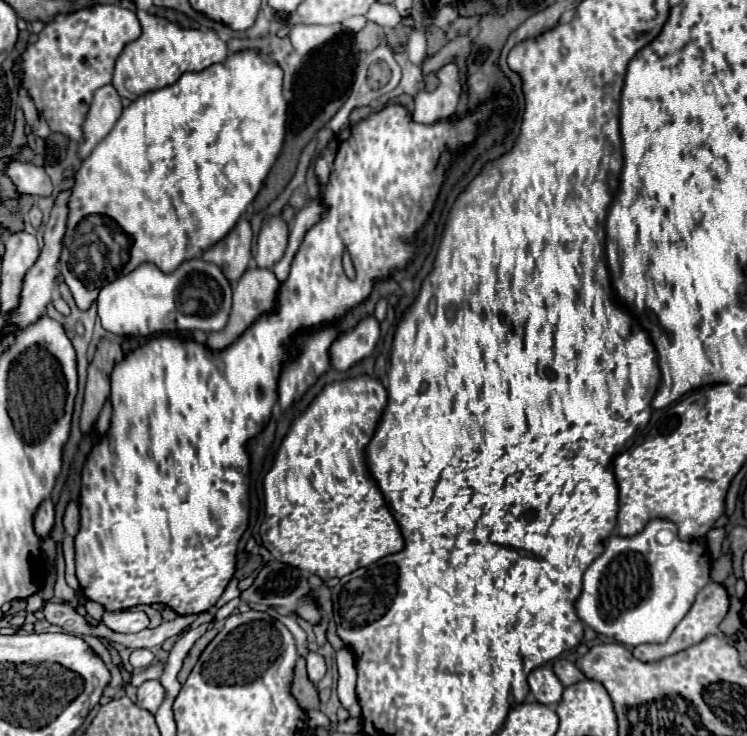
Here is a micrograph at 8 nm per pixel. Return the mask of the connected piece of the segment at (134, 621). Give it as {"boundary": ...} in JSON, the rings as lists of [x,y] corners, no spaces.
{"boundary":[[[130,609],[118,613],[104,611],[102,623],[114,633],[138,633],[148,627],[148,617],[142,611],[130,611]]]}

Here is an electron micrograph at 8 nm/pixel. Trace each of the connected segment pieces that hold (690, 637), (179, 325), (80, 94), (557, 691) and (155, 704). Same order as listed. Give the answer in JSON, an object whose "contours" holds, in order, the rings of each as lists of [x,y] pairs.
{"contours":[[[[710,581],[698,595],[696,595],[696,601],[694,605],[690,607],[690,611],[686,613],[686,617],[676,625],[676,629],[672,631],[672,635],[668,637],[666,643],[662,645],[638,645],[632,649],[632,655],[644,663],[650,663],[650,661],[658,661],[658,659],[664,659],[668,655],[674,655],[678,651],[684,651],[696,643],[700,643],[706,635],[720,635],[718,631],[718,623],[724,619],[728,611],[728,595],[726,595],[726,589],[714,581]]],[[[202,257],[190,259],[182,263],[174,273],[162,273],[152,263],[144,263],[136,267],[130,275],[118,277],[114,283],[108,283],[102,287],[98,295],[98,315],[102,319],[102,327],[106,331],[112,331],[116,335],[142,335],[150,337],[160,331],[220,331],[226,325],[230,307],[232,307],[232,287],[228,279],[224,277],[222,269],[210,261],[204,261]]],[[[98,5],[72,15],[58,15],[58,19],[38,33],[36,43],[28,45],[22,53],[22,63],[14,69],[22,71],[22,87],[28,89],[36,109],[52,131],[76,143],[82,141],[82,121],[86,119],[94,91],[112,83],[118,55],[140,33],[136,13],[122,5]]],[[[548,667],[534,669],[528,677],[528,685],[530,685],[532,699],[542,705],[556,707],[562,701],[564,685],[558,681],[558,677]]],[[[146,681],[138,687],[138,699],[136,699],[138,707],[156,713],[158,707],[162,705],[162,699],[164,699],[164,691],[158,681]]]]}

